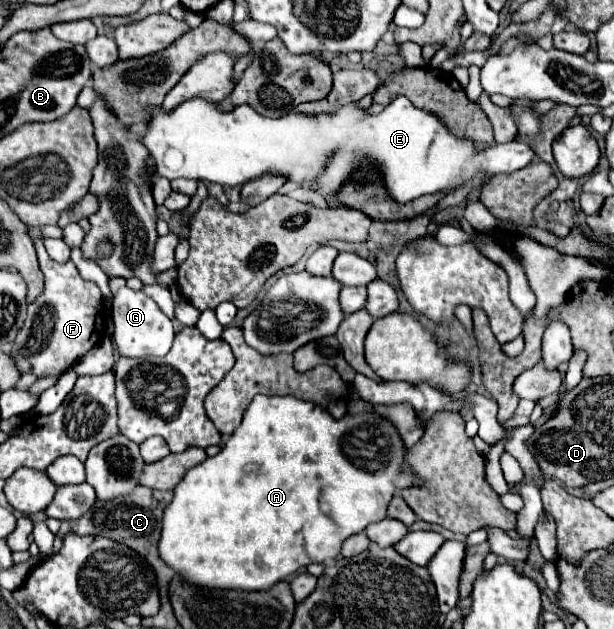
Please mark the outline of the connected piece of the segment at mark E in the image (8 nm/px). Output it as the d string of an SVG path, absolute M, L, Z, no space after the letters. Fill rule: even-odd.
M406 97L394 99L378 115L368 115L364 109L352 103L342 107L334 115L298 115L292 111L280 119L262 117L248 105L240 105L224 113L216 107L216 103L210 103L204 99L190 99L170 113L164 113L162 109L154 109L150 125L148 125L148 133L142 137L142 143L146 145L148 153L156 159L158 175L168 179L178 179L178 177L202 179L210 183L220 183L224 187L226 185L234 187L234 185L244 185L246 181L266 173L278 173L292 181L302 183L304 189L310 189L312 181L318 179L318 193L324 195L326 199L334 199L334 193L346 183L346 179L354 171L358 171L358 165L366 159L378 165L390 195L398 203L408 203L428 193L458 189L476 173L484 173L486 177L492 177L498 173L514 173L536 159L534 149L518 141L510 141L504 145L494 143L486 147L484 151L474 151L472 141L456 139L454 135L450 135L446 125L442 125L442 121L436 115L422 113L422 109L416 109ZM330 153L334 153L334 159L322 171L322 161Z

